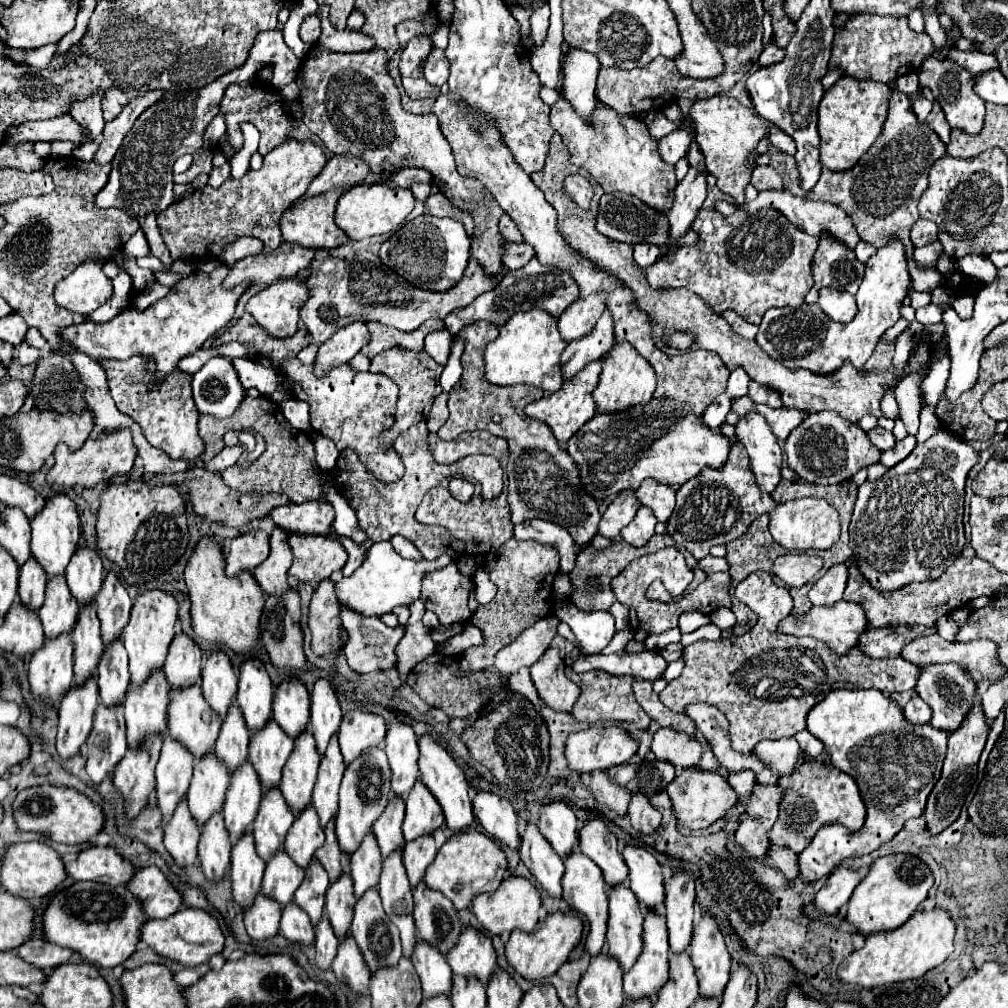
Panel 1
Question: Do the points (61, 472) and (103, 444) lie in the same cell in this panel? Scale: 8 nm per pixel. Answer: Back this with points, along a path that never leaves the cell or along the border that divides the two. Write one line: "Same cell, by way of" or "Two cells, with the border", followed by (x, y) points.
Same cell, by way of (72, 463)

